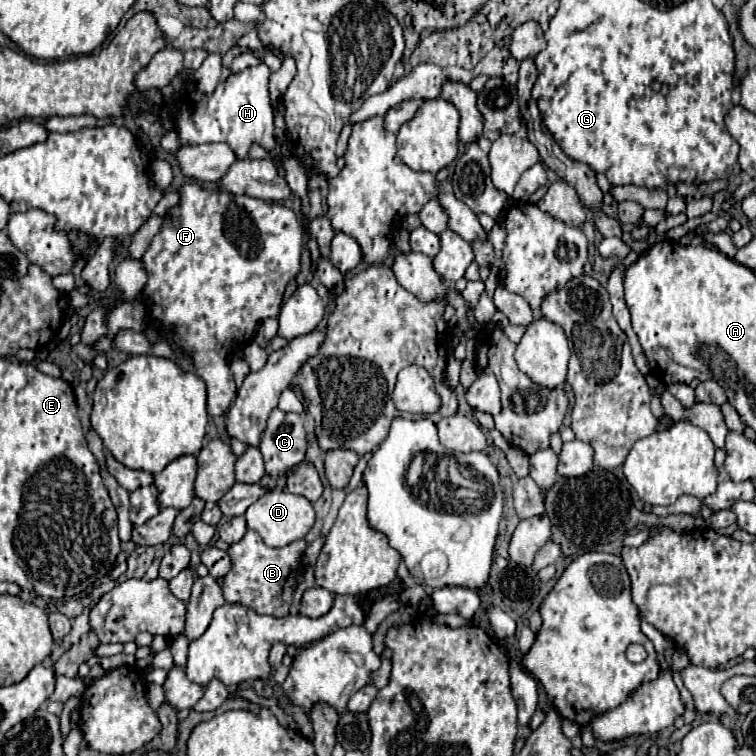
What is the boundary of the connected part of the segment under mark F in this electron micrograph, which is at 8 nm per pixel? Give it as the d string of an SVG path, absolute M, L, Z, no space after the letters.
M184 184L180 190L180 204L176 208L170 210L172 218L164 222L162 230L154 236L150 248L146 250L146 254L142 256L144 268L148 272L148 282L144 286L144 294L150 298L150 316L154 316L156 320L160 320L164 326L174 326L176 328L176 342L192 356L194 366L198 376L206 382L206 390L208 390L208 414L210 416L222 416L230 402L236 398L236 384L230 372L230 356L236 350L242 350L256 334L258 326L266 320L266 318L276 318L284 300L284 290L288 286L288 282L292 278L296 278L296 274L300 272L300 254L302 254L302 246L304 246L304 228L300 226L298 218L294 216L294 212L282 204L270 204L258 198L250 198L250 196L232 196L228 192L208 192L202 190L196 184Z

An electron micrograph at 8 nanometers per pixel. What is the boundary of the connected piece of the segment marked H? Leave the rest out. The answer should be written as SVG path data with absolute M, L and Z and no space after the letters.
M260 62L242 72L222 78L212 94L196 90L196 86L186 84L182 74L176 74L168 86L160 88L164 102L172 102L176 108L176 130L182 144L202 144L202 142L226 142L238 160L246 160L252 144L260 144L266 152L278 148L274 136L274 114L268 98L268 76L270 68Z

